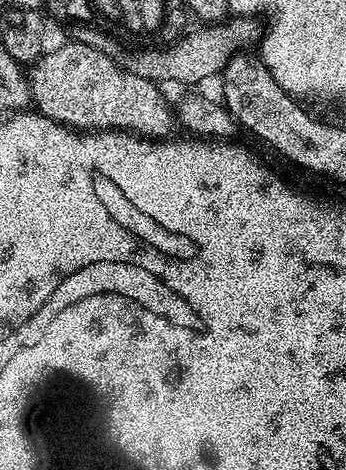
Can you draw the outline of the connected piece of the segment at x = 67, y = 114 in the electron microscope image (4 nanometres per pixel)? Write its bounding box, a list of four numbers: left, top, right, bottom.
[25,40,177,140]

